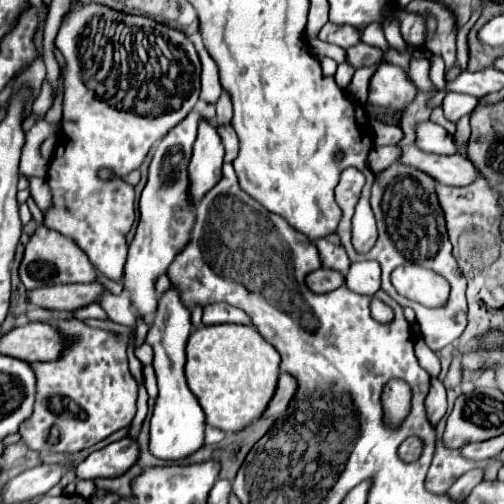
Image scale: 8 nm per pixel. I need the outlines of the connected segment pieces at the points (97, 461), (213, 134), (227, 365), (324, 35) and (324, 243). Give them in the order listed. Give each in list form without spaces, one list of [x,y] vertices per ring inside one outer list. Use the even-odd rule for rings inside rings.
[[[131,437],[109,443],[107,447],[91,453],[79,467],[77,477],[95,479],[95,477],[119,477],[129,471],[139,461],[141,449],[139,443]]]
[[[207,119],[199,121],[199,135],[193,147],[193,157],[189,163],[191,177],[191,197],[195,203],[221,179],[225,147],[221,143],[221,135],[217,133],[217,125]]]
[[[209,325],[199,327],[191,333],[187,343],[187,385],[195,393],[199,405],[205,411],[205,423],[209,427],[221,429],[225,433],[239,433],[243,431],[251,421],[257,421],[271,403],[271,395],[275,393],[277,379],[279,379],[279,353],[271,343],[267,343],[259,331],[247,325]]]
[[[327,23],[321,31],[319,31],[319,39],[339,45],[339,47],[351,47],[355,43],[361,41],[361,31],[355,31],[355,27],[351,25],[335,25],[335,23]]]
[[[331,233],[323,239],[317,239],[317,249],[319,249],[319,255],[321,255],[321,263],[323,267],[329,267],[329,269],[337,269],[341,273],[347,273],[349,269],[349,259],[347,259],[347,253],[343,249],[343,245],[339,243],[339,235],[337,233]]]

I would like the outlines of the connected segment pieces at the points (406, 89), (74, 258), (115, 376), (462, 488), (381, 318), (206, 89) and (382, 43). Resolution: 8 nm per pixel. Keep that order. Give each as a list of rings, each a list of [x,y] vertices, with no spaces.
[[[381,63],[371,77],[367,103],[373,107],[405,109],[417,95],[417,87],[407,79],[407,73],[399,65]]]
[[[41,225],[27,243],[19,277],[27,289],[37,289],[43,285],[59,285],[59,283],[93,283],[97,281],[97,269],[73,239]]]
[[[57,321],[55,323],[63,335],[69,339],[69,347],[61,359],[49,363],[33,363],[37,377],[37,403],[33,415],[21,425],[19,433],[27,447],[39,453],[77,453],[91,447],[121,427],[127,427],[135,417],[137,401],[137,381],[133,379],[127,365],[127,337],[115,337],[103,329],[91,329],[81,321]]]
[[[471,469],[471,471],[467,471],[461,479],[457,479],[455,487],[451,487],[451,489],[447,491],[447,495],[451,495],[453,499],[463,499],[463,497],[467,497],[467,493],[469,493],[475,485],[479,485],[483,479],[485,479],[485,469]]]
[[[372,300],[371,315],[380,323],[389,323],[393,319],[393,311],[379,300]]]
[[[199,47],[199,59],[201,59],[201,101],[215,103],[223,91],[219,83],[219,69],[205,47]]]
[[[369,23],[369,25],[365,27],[365,31],[363,31],[363,39],[369,39],[369,43],[381,47],[383,51],[387,49],[387,41],[385,41],[385,37],[383,37],[383,29],[379,27],[379,23]]]

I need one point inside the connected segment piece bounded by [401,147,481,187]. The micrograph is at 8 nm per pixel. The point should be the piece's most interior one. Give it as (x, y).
(458, 170)

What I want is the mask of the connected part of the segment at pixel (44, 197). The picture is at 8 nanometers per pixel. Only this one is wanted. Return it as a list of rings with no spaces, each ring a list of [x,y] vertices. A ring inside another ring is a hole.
[[[29,177],[29,183],[31,183],[31,197],[33,201],[37,203],[37,207],[43,211],[51,205],[51,191],[49,191],[49,185],[45,179],[39,179],[39,177]]]

